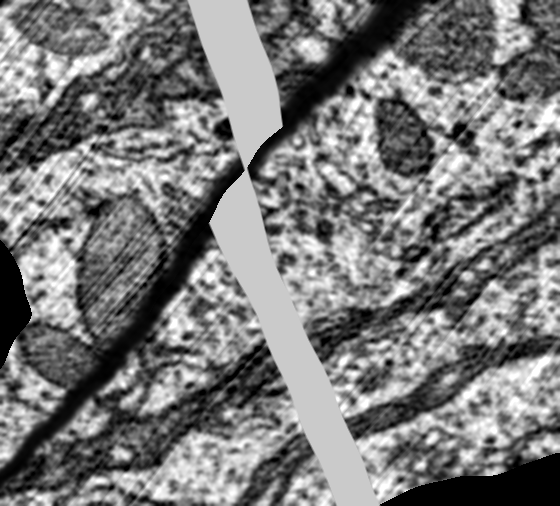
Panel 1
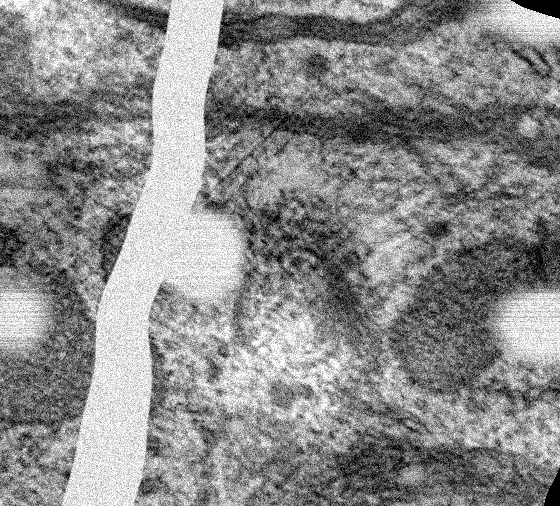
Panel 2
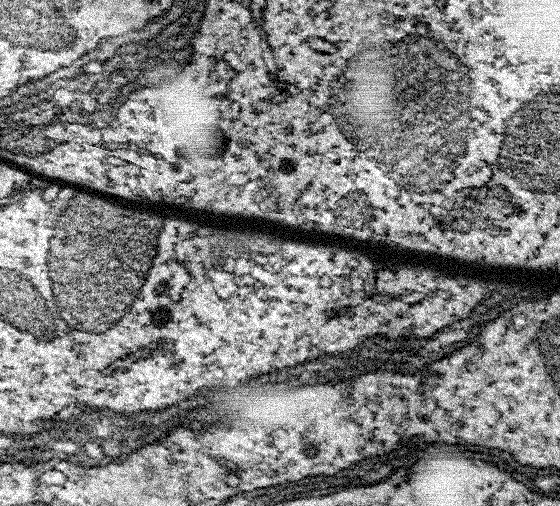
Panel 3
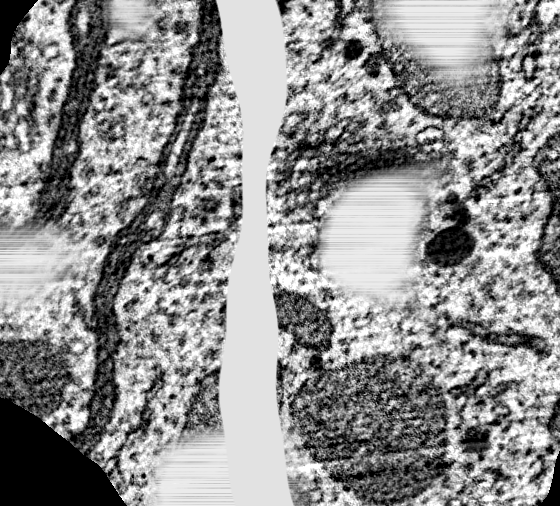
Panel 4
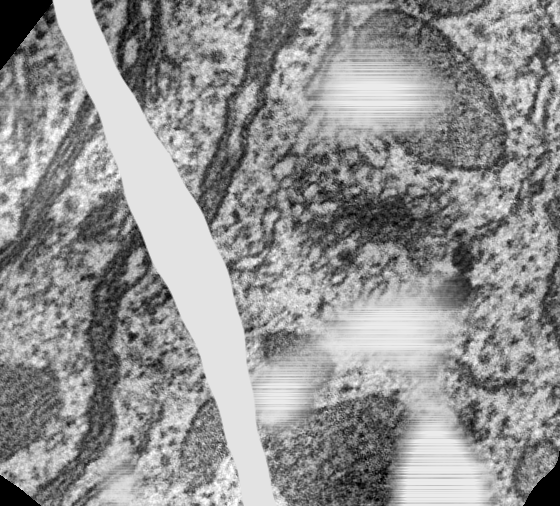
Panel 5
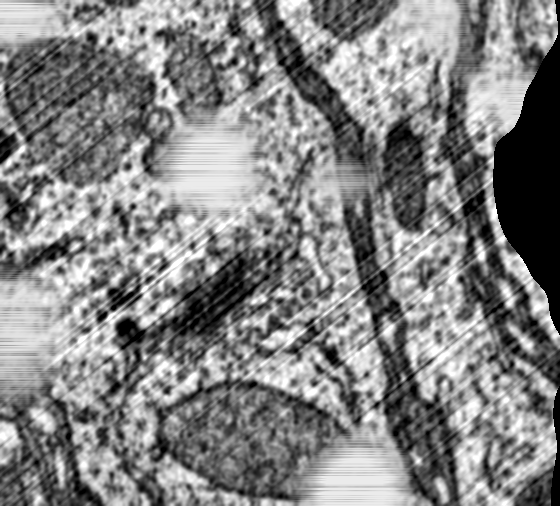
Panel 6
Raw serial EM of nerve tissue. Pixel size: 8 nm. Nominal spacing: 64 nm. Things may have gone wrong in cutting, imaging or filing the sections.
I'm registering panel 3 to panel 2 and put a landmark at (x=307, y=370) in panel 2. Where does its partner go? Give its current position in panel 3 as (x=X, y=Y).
(x=190, y=175)

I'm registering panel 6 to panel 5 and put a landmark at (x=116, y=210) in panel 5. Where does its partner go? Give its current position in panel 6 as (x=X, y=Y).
(x=399, y=198)

